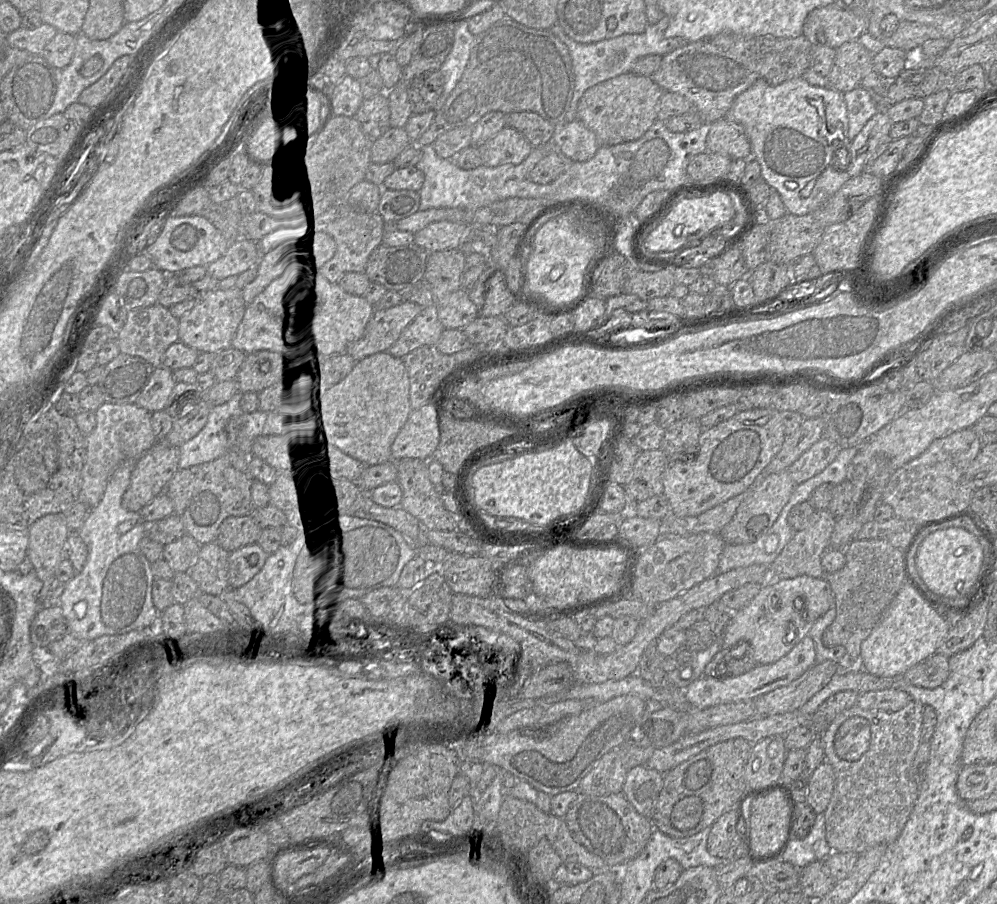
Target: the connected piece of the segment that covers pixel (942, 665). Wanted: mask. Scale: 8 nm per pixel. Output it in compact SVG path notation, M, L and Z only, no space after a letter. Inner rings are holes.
M935 653L908 669L902 677L914 686L934 689L947 680L949 673L949 658Z

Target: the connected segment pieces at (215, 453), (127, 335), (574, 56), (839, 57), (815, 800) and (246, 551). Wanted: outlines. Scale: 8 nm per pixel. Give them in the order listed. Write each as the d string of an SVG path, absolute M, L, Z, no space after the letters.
M238 391L227 402L211 407L204 427L179 447L178 468L212 461L226 454L235 468L247 471L253 440L262 434L268 413L261 410L243 412L240 408L242 393Z
M158 303L150 306L128 309L127 316L123 327L115 335L119 351L132 356L139 356L153 366L162 365L162 356L166 349L178 339L178 318L174 317L169 308L164 307Z
M664 16L658 23L654 25L648 24L642 33L623 34L588 44L578 43L572 40L563 32L558 24L552 26L549 29L551 33L563 42L569 50L575 75L573 98L569 110L566 113L565 122L571 122L577 119L578 104L587 89L618 75L630 72L634 63L643 56L660 55L663 57L675 49L686 45L688 41L684 38L665 38L664 32L668 24L669 18Z
M848 41L836 49L827 78L829 86L844 94L856 87L872 70L872 54L858 41Z
M823 761L814 770L808 780L806 804L816 814L824 813L832 796L835 786L835 774L832 766Z
M257 543L248 544L229 552L229 587L240 587L250 581L262 569L269 555Z

